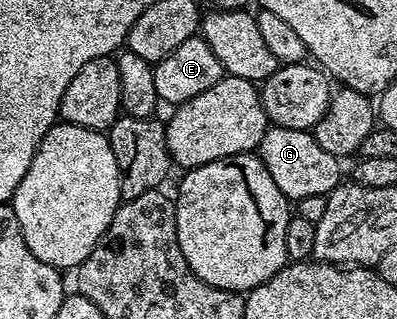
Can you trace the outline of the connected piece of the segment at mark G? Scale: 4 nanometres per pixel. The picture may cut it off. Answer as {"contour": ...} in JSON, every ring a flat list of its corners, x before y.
{"contour":[[270,125,265,131,259,147,259,157,267,172,271,172,271,180,279,187,286,198,296,200,307,196,328,194,342,181,342,163,331,152,319,148,312,133,307,130,292,130,282,126]]}

